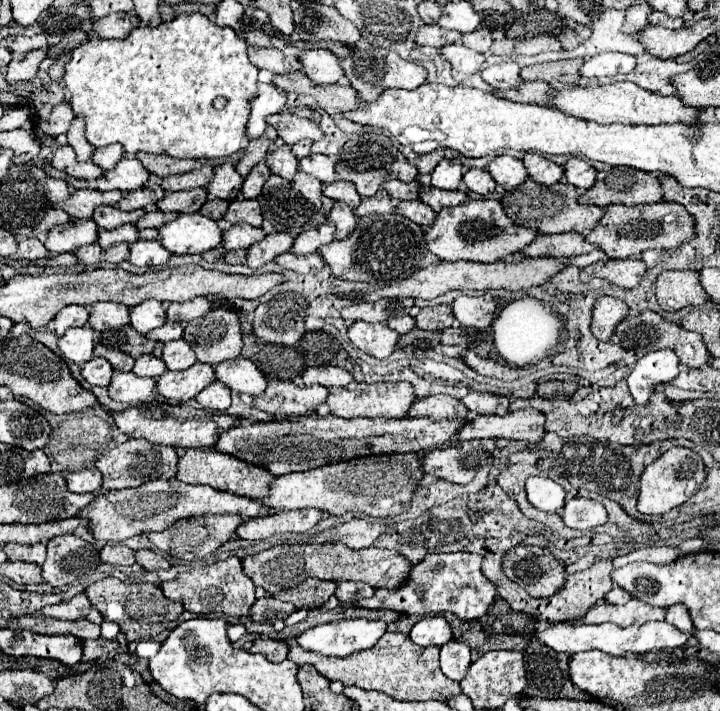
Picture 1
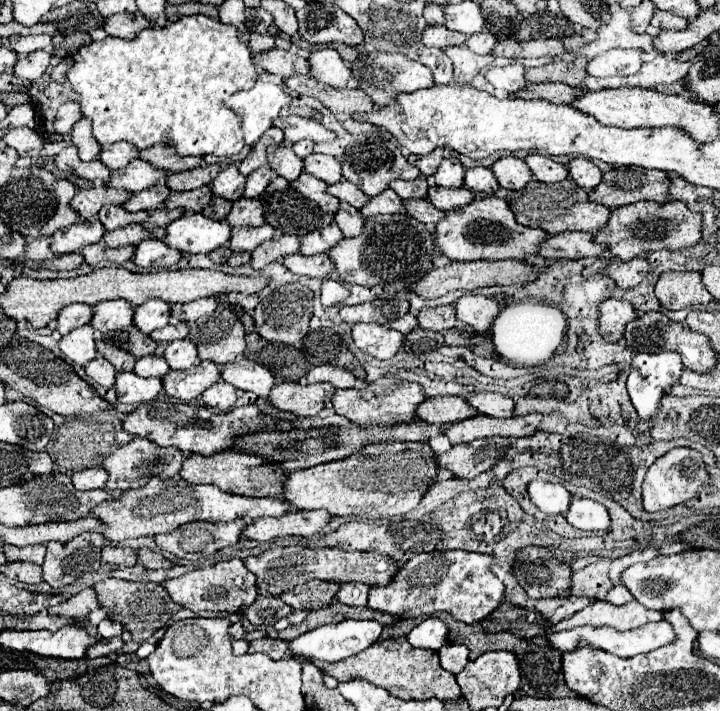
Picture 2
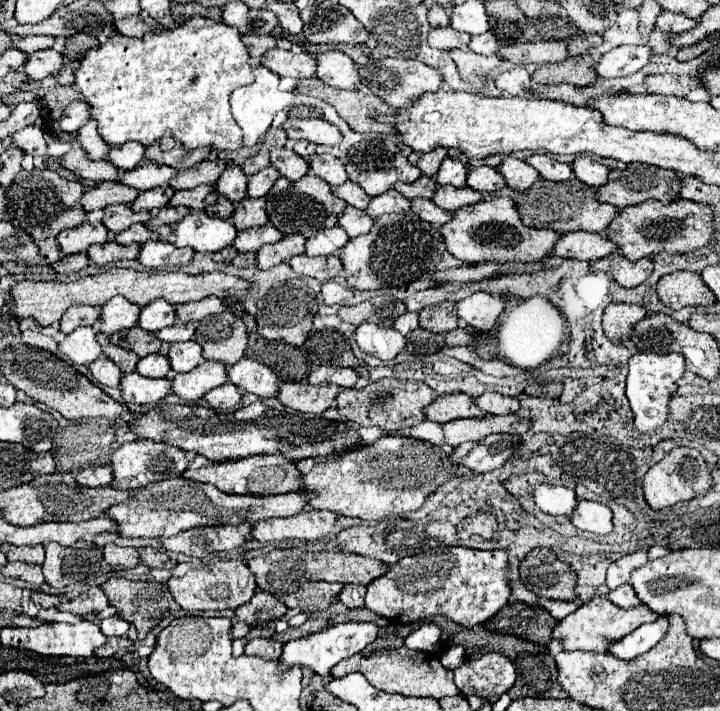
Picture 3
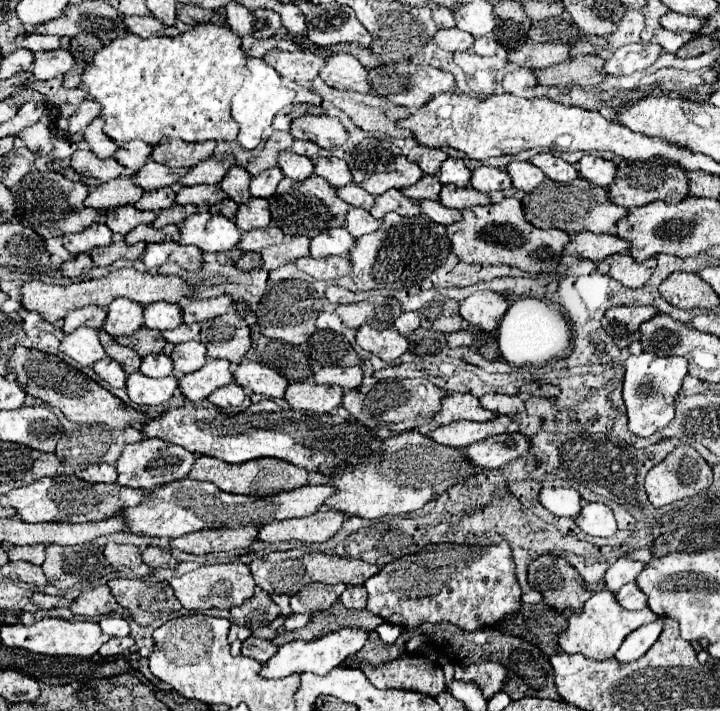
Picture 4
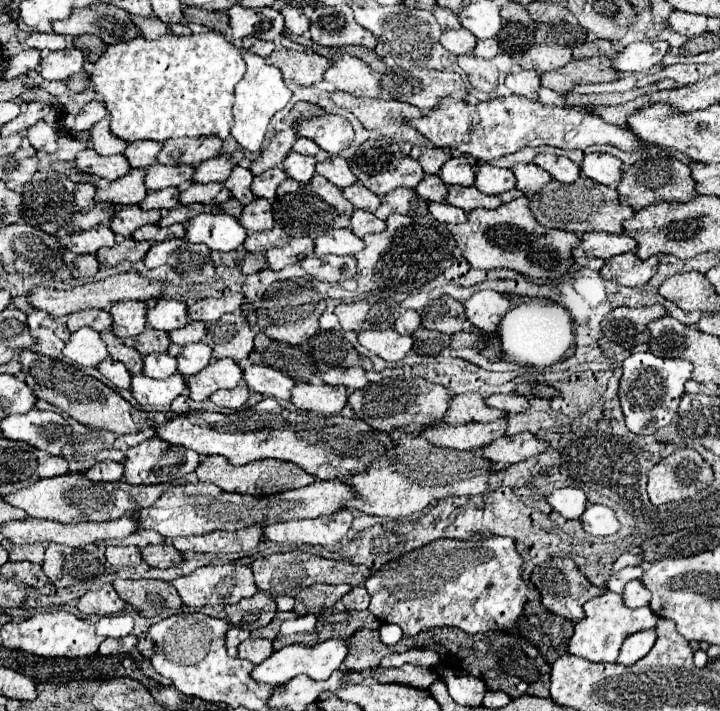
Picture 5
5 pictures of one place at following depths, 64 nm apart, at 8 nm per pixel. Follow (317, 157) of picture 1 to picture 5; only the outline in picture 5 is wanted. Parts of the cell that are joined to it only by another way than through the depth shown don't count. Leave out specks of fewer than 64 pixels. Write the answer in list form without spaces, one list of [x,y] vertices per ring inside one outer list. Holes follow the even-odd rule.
[[[328,156],[316,164],[316,174],[324,176],[338,188],[346,188],[356,184],[356,176],[348,168],[348,162],[340,156]]]

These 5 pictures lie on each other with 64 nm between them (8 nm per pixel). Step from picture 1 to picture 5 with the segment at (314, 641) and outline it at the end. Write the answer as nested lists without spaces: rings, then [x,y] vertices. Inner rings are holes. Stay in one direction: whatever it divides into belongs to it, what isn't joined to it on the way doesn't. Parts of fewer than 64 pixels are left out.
[[[332,638],[314,646],[302,646],[302,644],[290,644],[282,650],[274,652],[268,660],[258,664],[252,672],[252,678],[266,684],[282,684],[292,680],[298,674],[308,674],[314,680],[326,680],[334,670],[338,670],[344,662],[344,656],[348,654],[348,638]]]

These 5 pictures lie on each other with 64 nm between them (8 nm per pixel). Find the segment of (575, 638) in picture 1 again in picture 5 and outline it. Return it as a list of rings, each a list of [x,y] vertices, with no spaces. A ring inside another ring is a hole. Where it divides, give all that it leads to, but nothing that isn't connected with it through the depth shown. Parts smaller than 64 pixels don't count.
[[[644,630],[644,632],[636,632],[632,636],[628,636],[628,640],[624,640],[622,648],[620,648],[620,656],[618,656],[618,664],[630,666],[634,662],[638,662],[640,658],[644,658],[650,648],[656,642],[656,630]]]

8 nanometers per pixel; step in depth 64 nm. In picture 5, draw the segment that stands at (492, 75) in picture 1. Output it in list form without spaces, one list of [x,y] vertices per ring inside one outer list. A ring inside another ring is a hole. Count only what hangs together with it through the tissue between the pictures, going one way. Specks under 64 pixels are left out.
[[[520,70],[516,74],[508,74],[504,84],[512,94],[524,96],[528,100],[538,100],[540,76],[534,70]]]

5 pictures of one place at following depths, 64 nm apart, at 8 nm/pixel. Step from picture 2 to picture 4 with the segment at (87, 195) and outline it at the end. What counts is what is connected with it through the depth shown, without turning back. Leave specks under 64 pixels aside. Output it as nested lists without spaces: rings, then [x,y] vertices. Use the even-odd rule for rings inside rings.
[[[120,176],[114,178],[106,184],[96,186],[84,200],[88,208],[96,210],[108,210],[116,206],[126,206],[126,204],[136,204],[142,196],[142,188],[138,188],[130,176]]]

